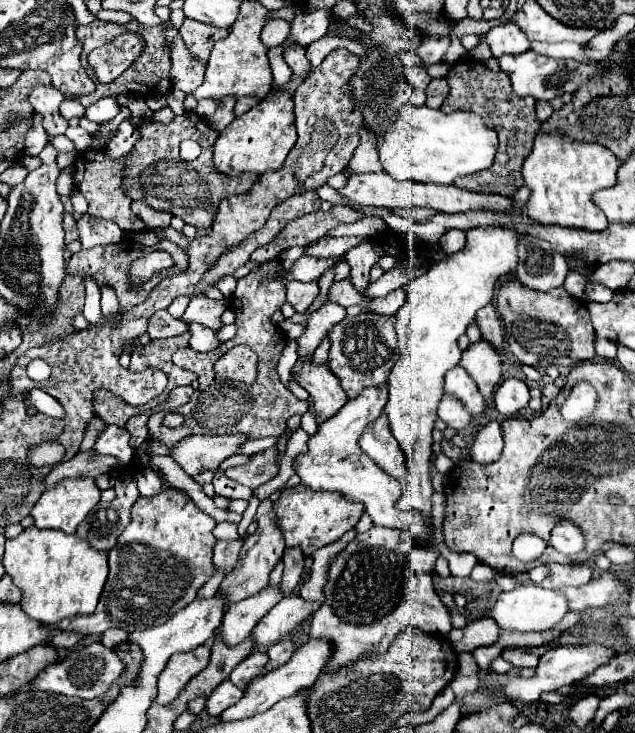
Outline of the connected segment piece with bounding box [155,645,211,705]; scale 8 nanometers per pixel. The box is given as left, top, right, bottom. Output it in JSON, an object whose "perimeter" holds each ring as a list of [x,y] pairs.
{"perimeter":[[[199,645],[187,653],[175,653],[159,677],[159,691],[155,703],[169,705],[177,699],[179,691],[209,663],[209,645]]]}

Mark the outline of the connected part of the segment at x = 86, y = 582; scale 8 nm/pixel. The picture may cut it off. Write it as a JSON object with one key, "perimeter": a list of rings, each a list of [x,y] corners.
{"perimeter":[[[29,527],[21,535],[7,539],[3,567],[21,589],[21,609],[33,621],[57,625],[63,617],[89,615],[97,607],[107,579],[107,553],[95,551],[87,541],[57,529]]]}

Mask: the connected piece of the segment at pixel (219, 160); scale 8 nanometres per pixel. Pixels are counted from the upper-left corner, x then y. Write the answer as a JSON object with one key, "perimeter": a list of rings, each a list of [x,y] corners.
{"perimeter":[[[275,89],[267,99],[257,103],[245,115],[233,119],[217,137],[213,145],[215,169],[225,175],[239,175],[243,171],[265,173],[281,169],[287,153],[297,141],[293,95],[287,89]]]}

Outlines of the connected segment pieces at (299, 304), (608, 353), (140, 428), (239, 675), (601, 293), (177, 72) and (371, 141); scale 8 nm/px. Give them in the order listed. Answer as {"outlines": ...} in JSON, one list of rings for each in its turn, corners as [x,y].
{"outlines":[[[[295,279],[285,282],[286,300],[293,305],[295,313],[309,315],[309,307],[319,297],[319,285],[317,283],[303,283]]],[[[597,337],[595,339],[595,351],[599,357],[603,359],[615,359],[617,357],[617,343],[609,341],[609,339],[601,339]]],[[[152,410],[145,411],[145,413],[139,413],[139,415],[135,415],[135,417],[131,417],[129,421],[127,421],[127,425],[125,425],[125,429],[129,431],[129,435],[131,435],[131,441],[129,441],[129,445],[133,445],[133,449],[137,449],[137,447],[141,447],[141,443],[149,437],[147,435],[147,419],[149,419],[149,415],[152,415]]],[[[255,651],[255,653],[251,653],[249,657],[245,657],[245,659],[233,669],[233,673],[231,673],[229,679],[231,679],[239,689],[245,689],[251,679],[255,679],[257,675],[263,673],[267,661],[269,661],[269,659],[267,659],[265,653]]],[[[595,285],[595,287],[587,289],[585,295],[587,295],[589,301],[597,301],[597,303],[605,303],[605,301],[609,301],[613,297],[613,293],[609,289],[605,289],[603,285]]],[[[177,37],[171,49],[171,83],[173,89],[183,93],[193,93],[203,83],[205,65],[195,63],[183,41]]],[[[361,127],[361,145],[357,147],[355,151],[355,157],[349,161],[353,171],[359,175],[359,173],[381,173],[383,171],[383,165],[379,161],[379,155],[377,155],[377,139],[373,133],[369,133],[367,129]]]]}

